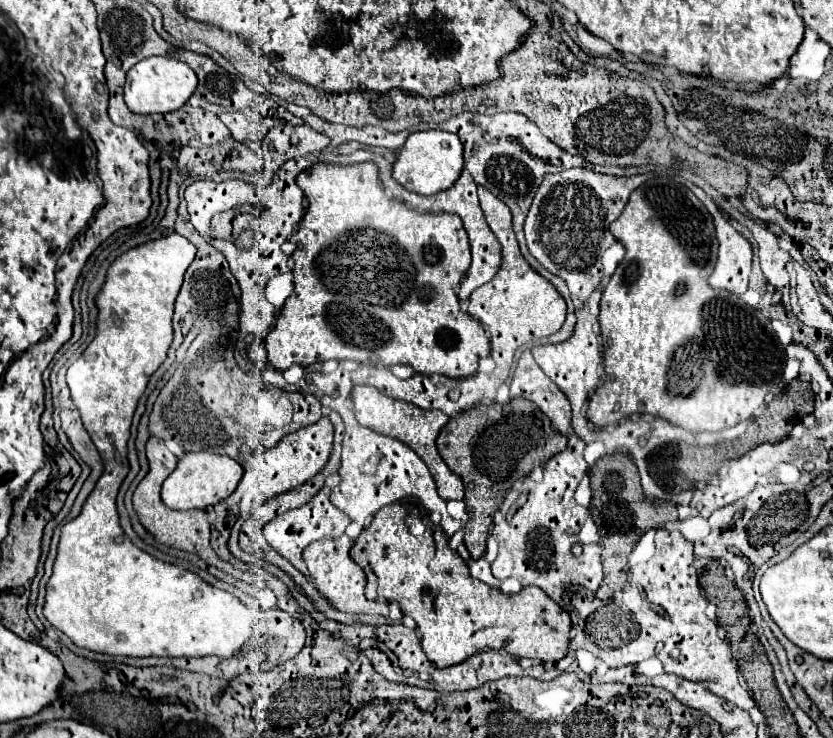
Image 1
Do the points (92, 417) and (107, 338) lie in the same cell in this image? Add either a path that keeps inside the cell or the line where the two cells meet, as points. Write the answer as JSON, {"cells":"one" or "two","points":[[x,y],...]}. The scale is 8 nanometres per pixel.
{"cells":"one","points":[[100,359],[100,349]]}

